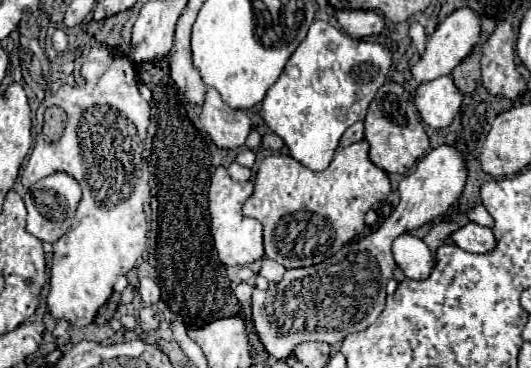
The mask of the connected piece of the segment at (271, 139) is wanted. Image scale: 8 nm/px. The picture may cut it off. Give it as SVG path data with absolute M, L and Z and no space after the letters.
M269 132L269 134L265 134L265 136L263 136L263 142L261 142L261 146L263 146L265 150L273 150L273 152L279 152L279 150L283 148L283 140L281 140L277 134Z

